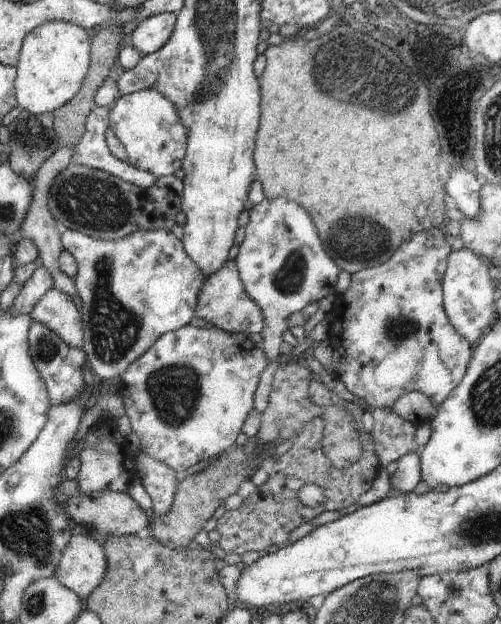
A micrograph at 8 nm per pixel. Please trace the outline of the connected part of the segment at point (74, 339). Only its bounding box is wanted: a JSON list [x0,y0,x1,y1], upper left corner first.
[29,288,83,348]

